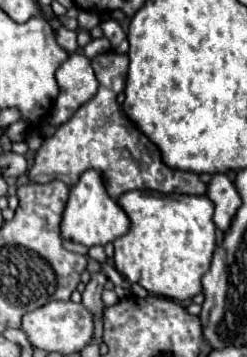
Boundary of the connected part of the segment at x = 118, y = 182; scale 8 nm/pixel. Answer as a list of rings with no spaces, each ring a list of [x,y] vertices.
[[[107,51],[93,57],[91,65],[99,81],[97,95],[81,109],[77,109],[77,113],[67,123],[63,123],[53,137],[43,141],[41,149],[35,155],[33,169],[29,171],[29,179],[35,183],[49,183],[59,179],[65,185],[73,187],[83,171],[95,169],[101,173],[105,187],[113,199],[133,189],[149,189],[165,195],[177,191],[185,195],[205,195],[207,185],[199,179],[199,175],[169,169],[167,165],[163,165],[163,161],[159,159],[159,149],[141,131],[137,131],[121,111],[117,97],[125,89],[129,57],[125,53],[121,55],[115,51]]]

